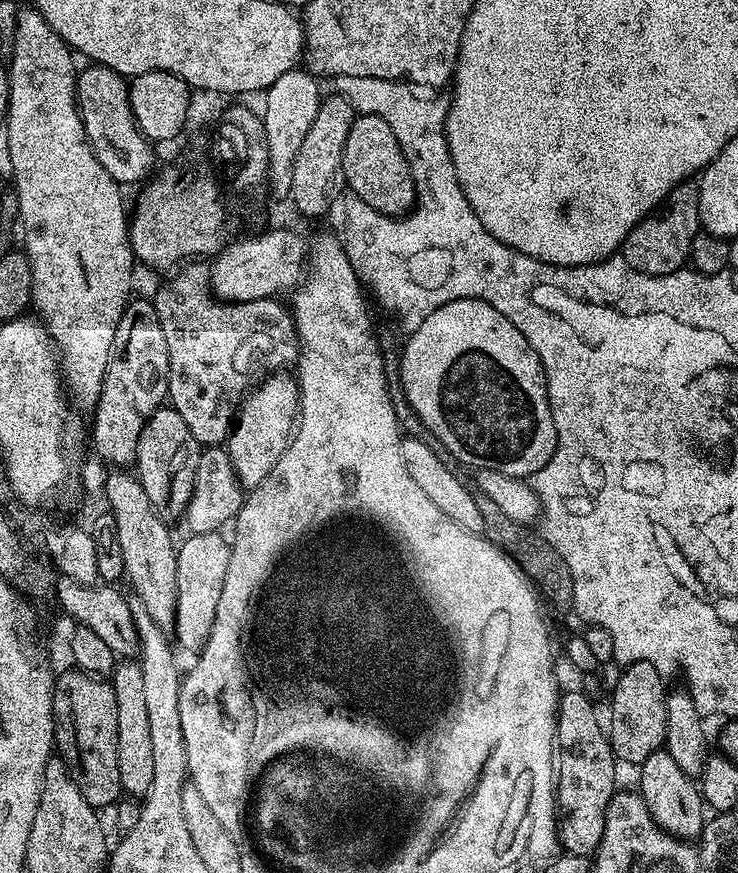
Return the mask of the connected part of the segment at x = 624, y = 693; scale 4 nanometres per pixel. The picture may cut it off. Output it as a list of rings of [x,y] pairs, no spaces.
[[[634,662],[627,665],[619,673],[614,683],[612,692],[612,721],[606,724],[606,740],[612,743],[612,752],[620,760],[628,764],[639,766],[644,763],[650,754],[661,751],[664,748],[666,738],[666,702],[668,701],[669,689],[664,688],[666,677],[650,662]]]

